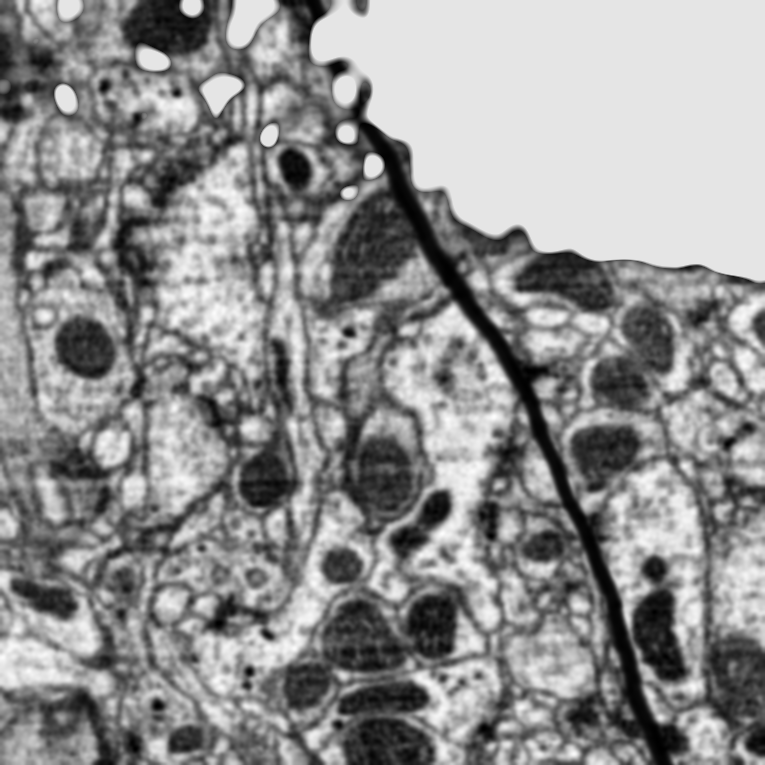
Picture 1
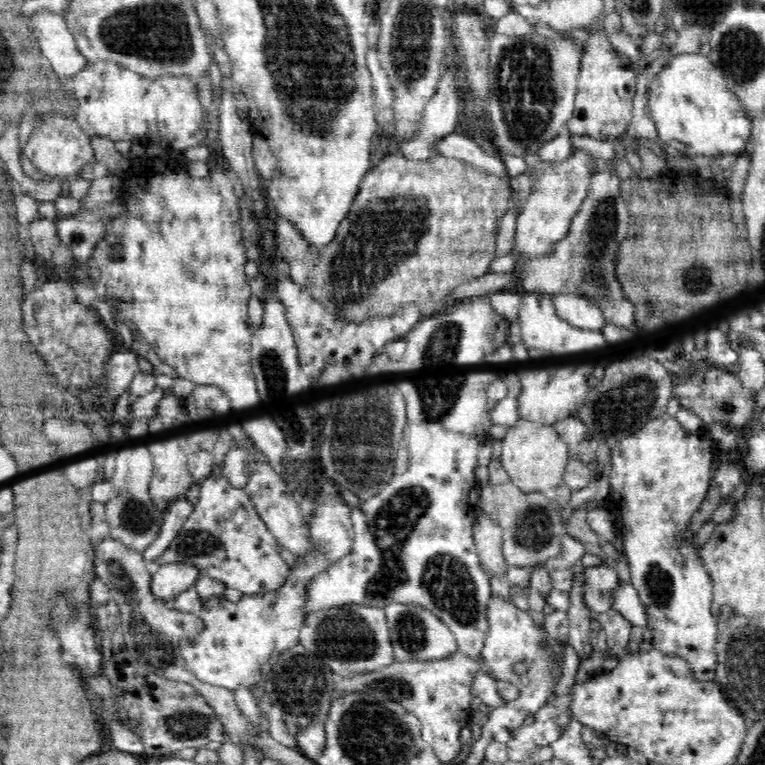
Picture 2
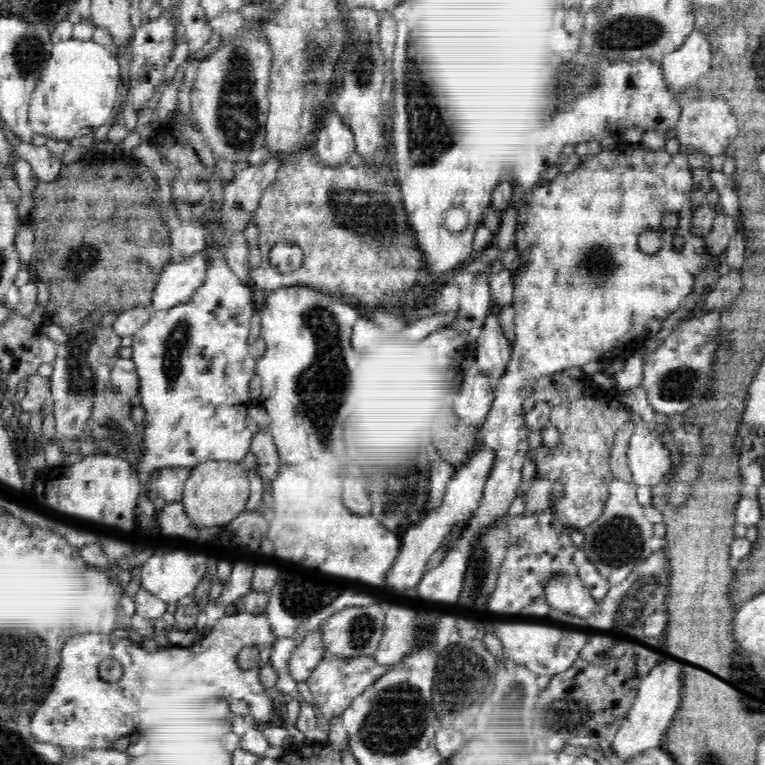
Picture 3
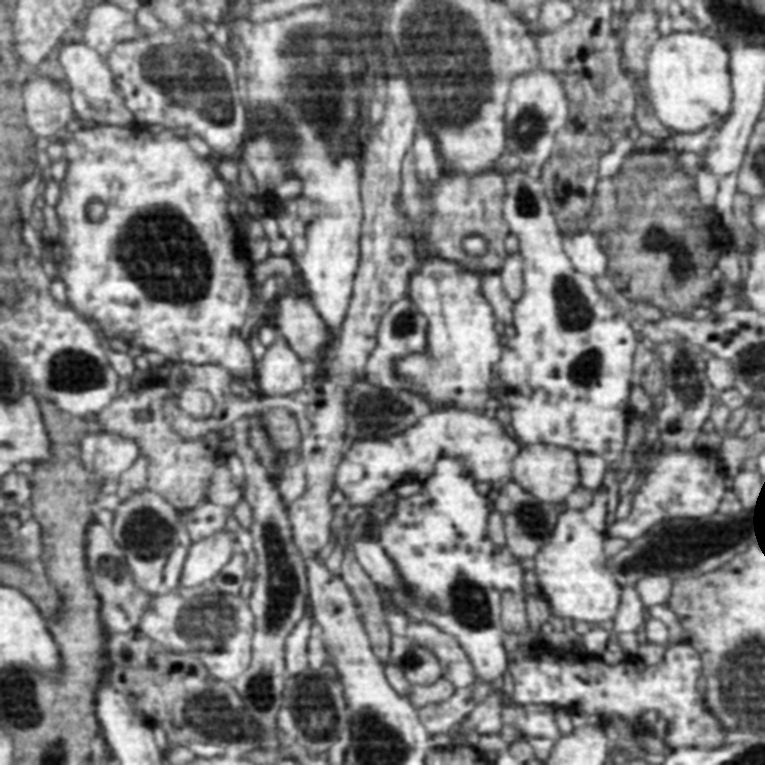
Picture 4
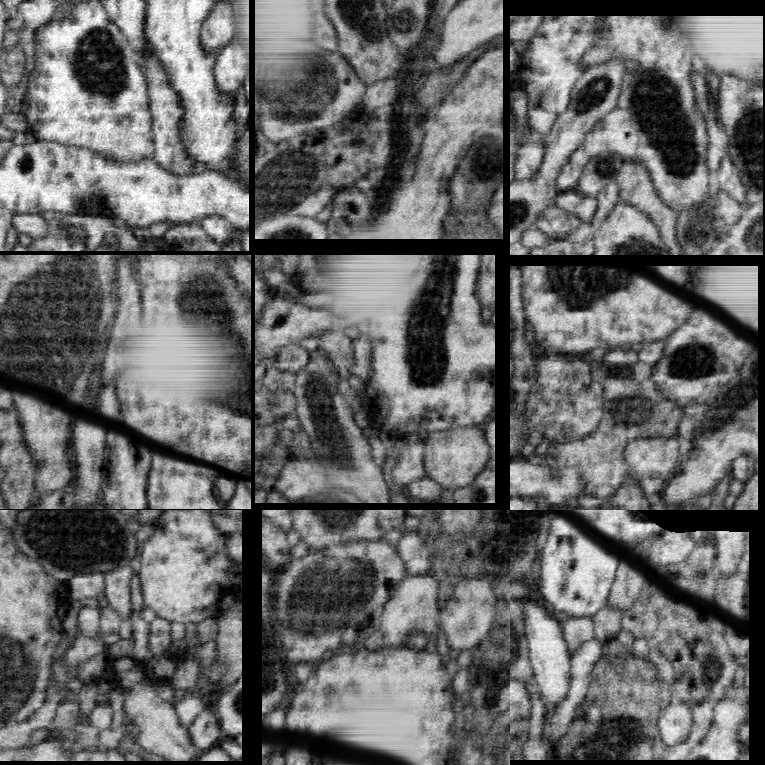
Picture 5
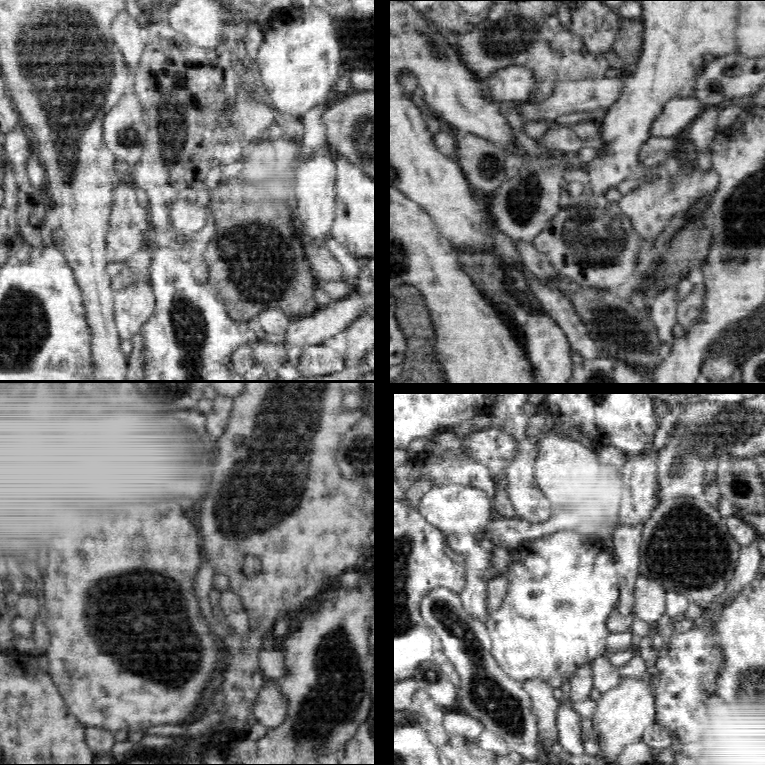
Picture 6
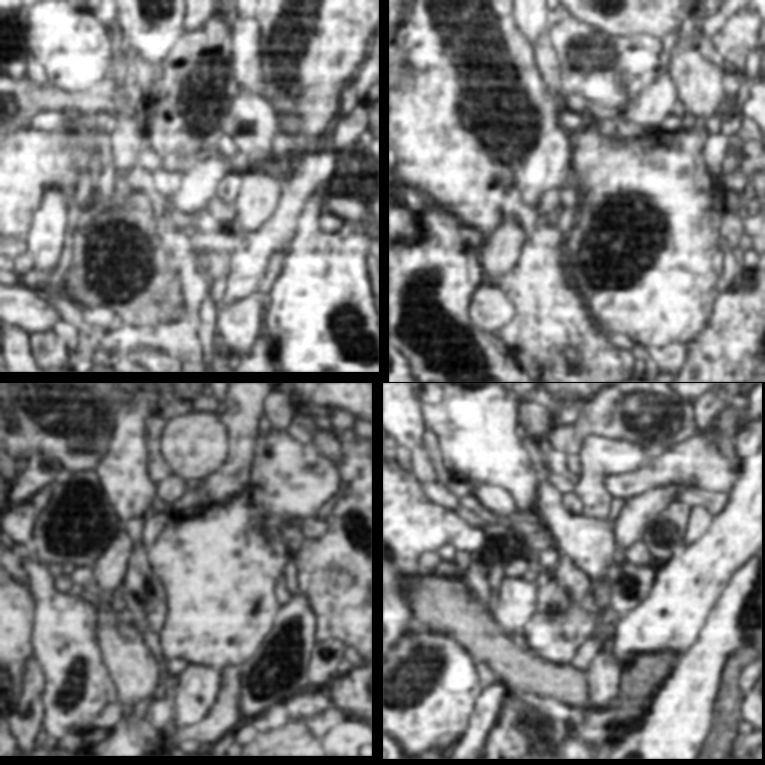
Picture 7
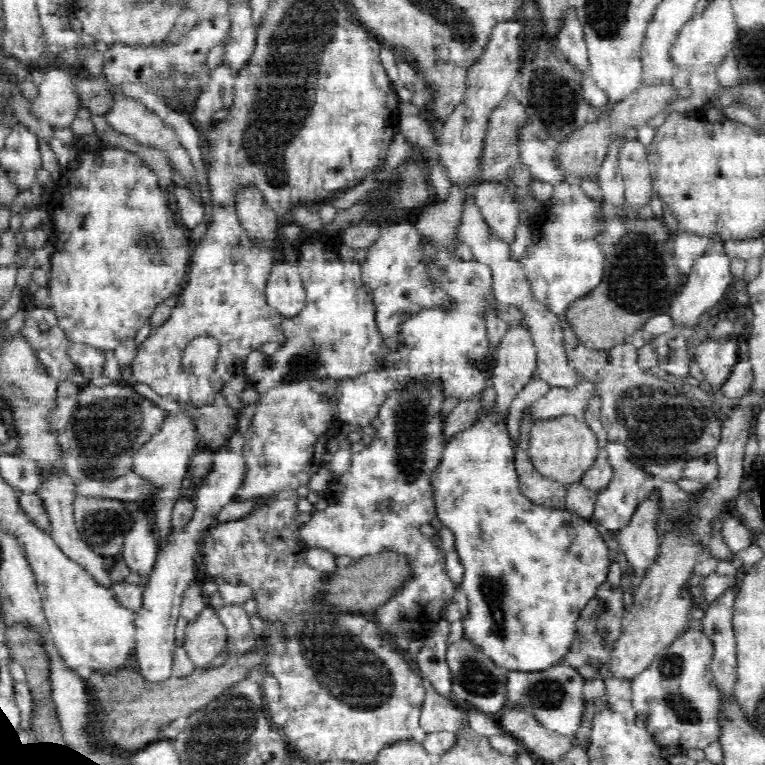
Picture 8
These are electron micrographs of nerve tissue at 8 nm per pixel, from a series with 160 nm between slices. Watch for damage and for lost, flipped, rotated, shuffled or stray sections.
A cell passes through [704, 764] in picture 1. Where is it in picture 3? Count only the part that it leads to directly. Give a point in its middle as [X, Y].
[80, 710]

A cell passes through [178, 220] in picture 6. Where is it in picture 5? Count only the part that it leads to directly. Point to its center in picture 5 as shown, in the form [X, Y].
[674, 721]

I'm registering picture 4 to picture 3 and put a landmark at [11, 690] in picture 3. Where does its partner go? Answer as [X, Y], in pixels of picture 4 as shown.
[757, 704]

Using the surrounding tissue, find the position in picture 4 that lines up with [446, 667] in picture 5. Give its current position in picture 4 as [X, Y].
[61, 140]

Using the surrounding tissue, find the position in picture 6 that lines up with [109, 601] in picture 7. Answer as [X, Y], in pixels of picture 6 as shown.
[655, 622]

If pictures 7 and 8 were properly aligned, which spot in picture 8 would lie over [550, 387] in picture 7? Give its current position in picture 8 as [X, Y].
[210, 393]

